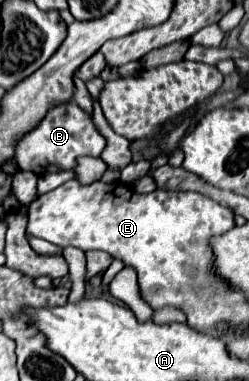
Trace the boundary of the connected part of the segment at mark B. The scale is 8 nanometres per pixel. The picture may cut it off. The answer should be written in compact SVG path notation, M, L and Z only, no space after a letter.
M74 100L68 104L60 104L60 108L52 108L44 120L20 144L16 144L16 160L22 170L30 170L34 174L44 172L62 172L62 170L74 170L80 156L94 156L98 158L102 150L106 148L106 138L98 132L92 114L82 110Z

